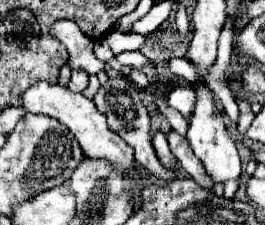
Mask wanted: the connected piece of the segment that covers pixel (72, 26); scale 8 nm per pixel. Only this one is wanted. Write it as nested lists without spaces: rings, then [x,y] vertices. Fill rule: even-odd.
[[[59,19],[59,21],[55,21],[55,23],[51,25],[49,33],[51,33],[51,35],[53,35],[55,39],[57,39],[57,41],[61,41],[61,43],[63,43],[63,45],[67,47],[67,51],[69,51],[69,67],[71,67],[71,69],[83,69],[83,71],[87,71],[89,75],[95,75],[95,73],[99,73],[101,69],[105,69],[106,74],[109,78],[114,79],[123,77],[124,79],[127,79],[127,81],[129,81],[129,83],[131,83],[131,85],[133,85],[133,87],[135,87],[138,92],[145,91],[145,89],[141,88],[137,84],[130,82],[129,78],[126,75],[122,74],[120,71],[111,68],[109,65],[107,65],[107,63],[103,63],[103,61],[99,61],[99,59],[95,57],[95,53],[93,53],[93,41],[91,41],[91,39],[89,39],[89,37],[87,37],[87,35],[85,35],[85,33],[83,33],[83,31],[81,31],[79,27],[77,27],[77,23],[75,23],[75,21],[69,21],[69,19]]]

